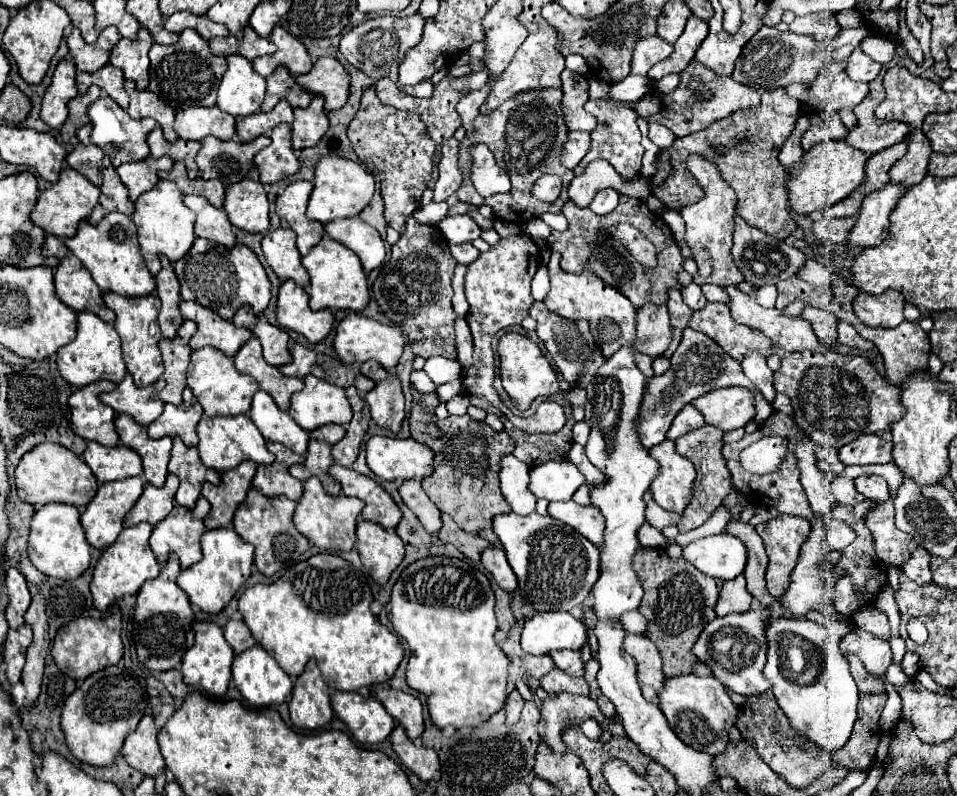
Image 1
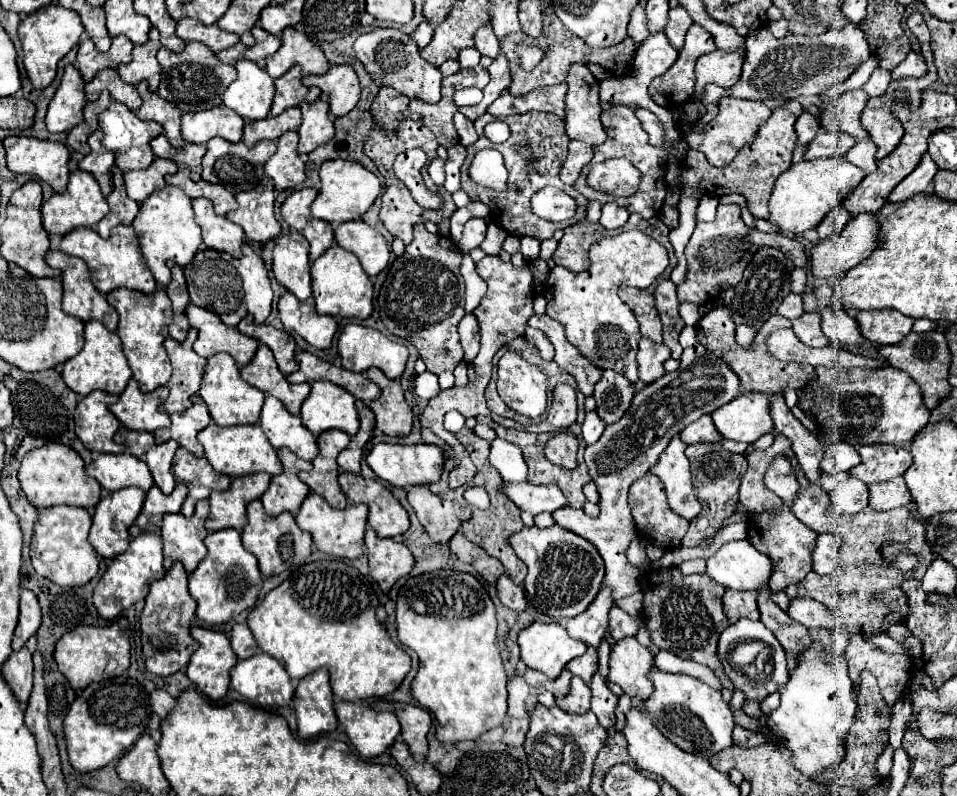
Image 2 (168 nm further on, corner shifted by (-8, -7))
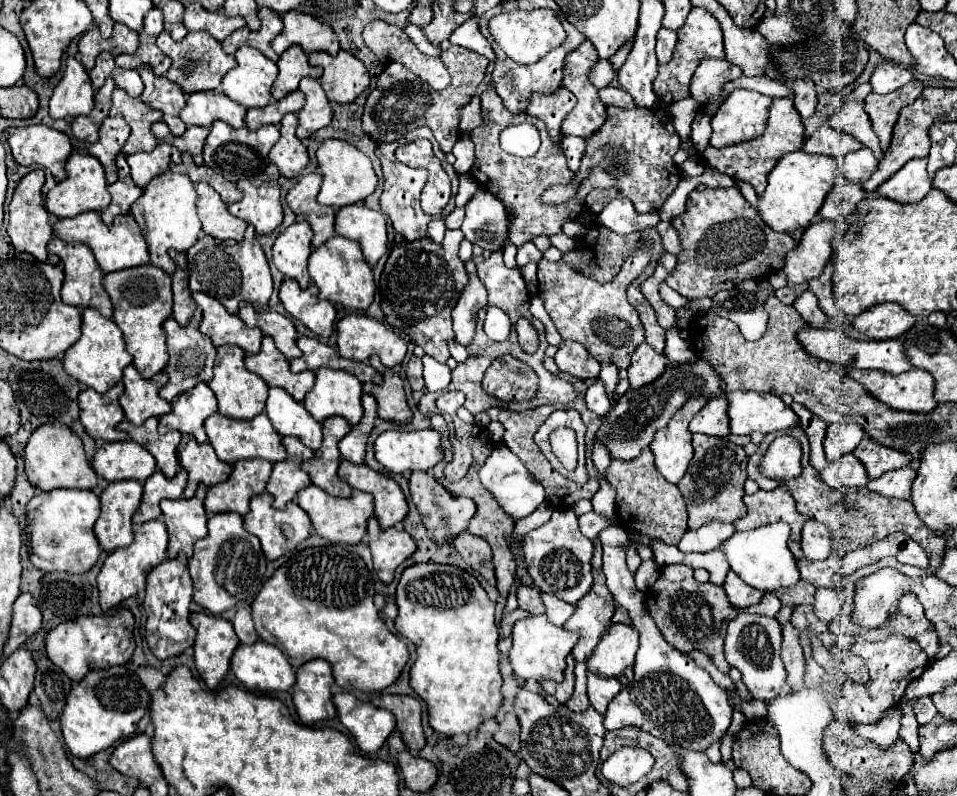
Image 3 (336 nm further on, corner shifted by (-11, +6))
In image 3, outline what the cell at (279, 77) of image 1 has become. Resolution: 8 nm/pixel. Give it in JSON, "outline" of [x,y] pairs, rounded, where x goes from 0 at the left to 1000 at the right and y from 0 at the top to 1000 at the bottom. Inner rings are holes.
{"outline":[[[305,57],[303,62],[299,62],[295,67],[295,72],[290,77],[290,87],[293,87],[293,92],[284,107],[286,124],[295,124],[297,119],[311,112],[311,104],[316,97],[334,99],[334,94],[336,94],[336,84],[326,84],[322,79],[320,67],[311,57]]]}

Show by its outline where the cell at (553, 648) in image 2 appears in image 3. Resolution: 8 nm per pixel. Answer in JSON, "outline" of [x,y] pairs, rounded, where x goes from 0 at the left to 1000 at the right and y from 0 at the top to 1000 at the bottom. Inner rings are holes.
{"outline":[[[571,773],[539,780],[539,785],[535,790],[535,815],[531,818],[533,838],[535,838],[537,848],[541,853],[548,853],[548,856],[558,853],[564,858],[566,853],[577,853],[577,856],[585,858],[589,853],[591,823],[598,818],[602,805],[604,805],[602,795],[589,793],[587,788],[577,785],[571,778]]]}

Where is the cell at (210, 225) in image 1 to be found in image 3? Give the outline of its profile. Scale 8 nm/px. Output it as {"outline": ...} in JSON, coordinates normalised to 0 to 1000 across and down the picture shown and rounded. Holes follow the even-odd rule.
{"outline":[[[207,230],[205,240],[207,240],[207,273],[211,278],[211,290],[226,300],[253,303],[257,280],[240,270],[236,255],[217,230]]]}

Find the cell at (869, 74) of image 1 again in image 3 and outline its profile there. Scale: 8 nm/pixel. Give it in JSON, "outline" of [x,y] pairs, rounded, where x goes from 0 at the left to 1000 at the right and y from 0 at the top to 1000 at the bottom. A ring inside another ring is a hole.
{"outline":[[[924,79],[924,82],[915,84],[915,89],[909,99],[909,107],[911,107],[913,117],[926,119],[926,117],[932,117],[932,114],[945,109],[953,99],[955,99],[955,94],[951,87],[940,84],[936,79]]]}

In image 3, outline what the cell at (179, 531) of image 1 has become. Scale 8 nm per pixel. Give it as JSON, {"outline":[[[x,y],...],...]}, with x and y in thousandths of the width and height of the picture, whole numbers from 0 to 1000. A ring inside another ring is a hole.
{"outline":[[[207,609],[201,627],[171,627],[167,632],[171,657],[178,670],[176,682],[176,700],[184,700],[186,695],[192,695],[194,700],[201,697],[201,687],[207,677],[215,675],[215,642],[213,642],[213,624],[215,624],[215,609]]]}

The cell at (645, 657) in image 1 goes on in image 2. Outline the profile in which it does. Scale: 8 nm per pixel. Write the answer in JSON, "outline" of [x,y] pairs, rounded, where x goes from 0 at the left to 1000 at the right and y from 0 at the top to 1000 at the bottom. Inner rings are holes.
{"outline":[[[651,802],[638,814],[636,854],[647,859],[659,877],[678,879],[682,872],[682,857],[678,854],[678,844],[684,839],[682,827],[682,819],[664,802]]]}

